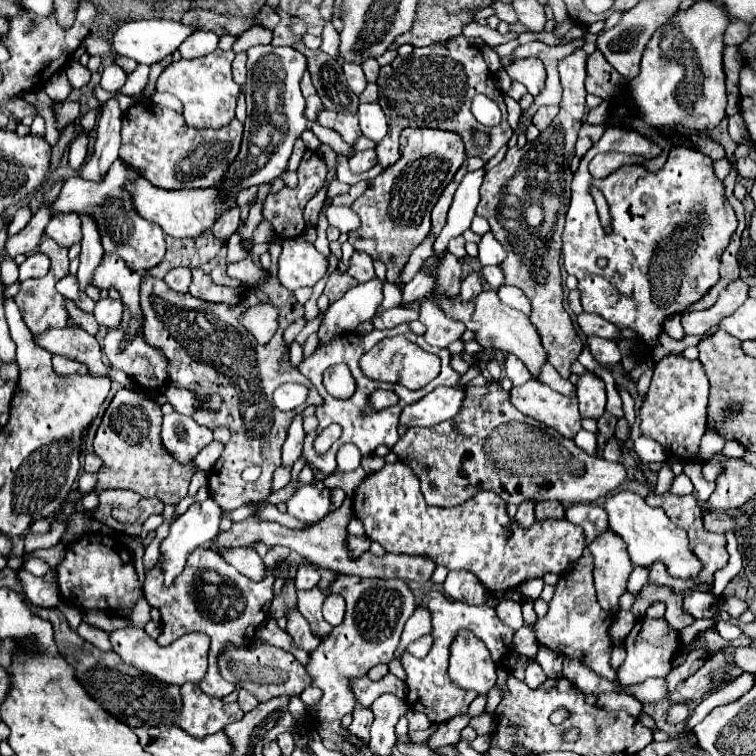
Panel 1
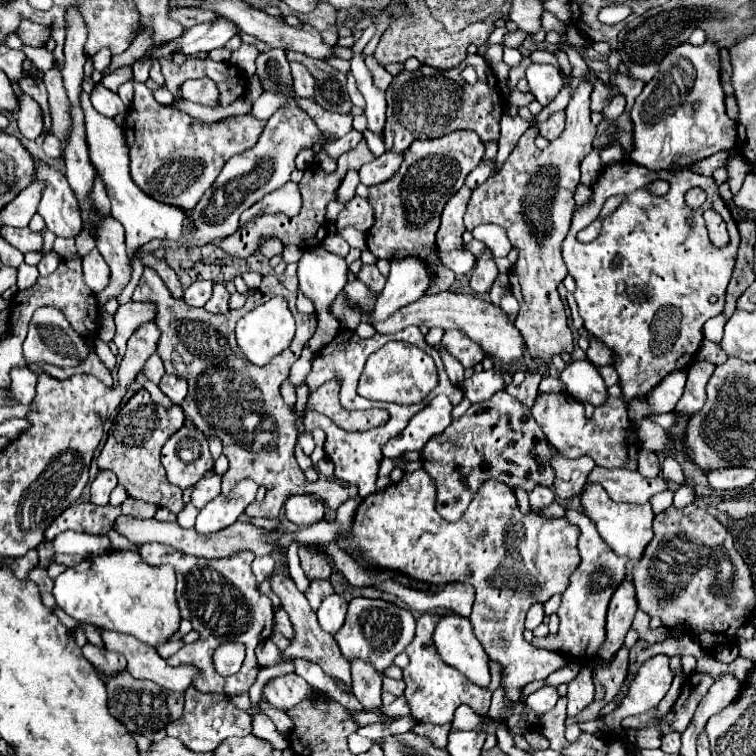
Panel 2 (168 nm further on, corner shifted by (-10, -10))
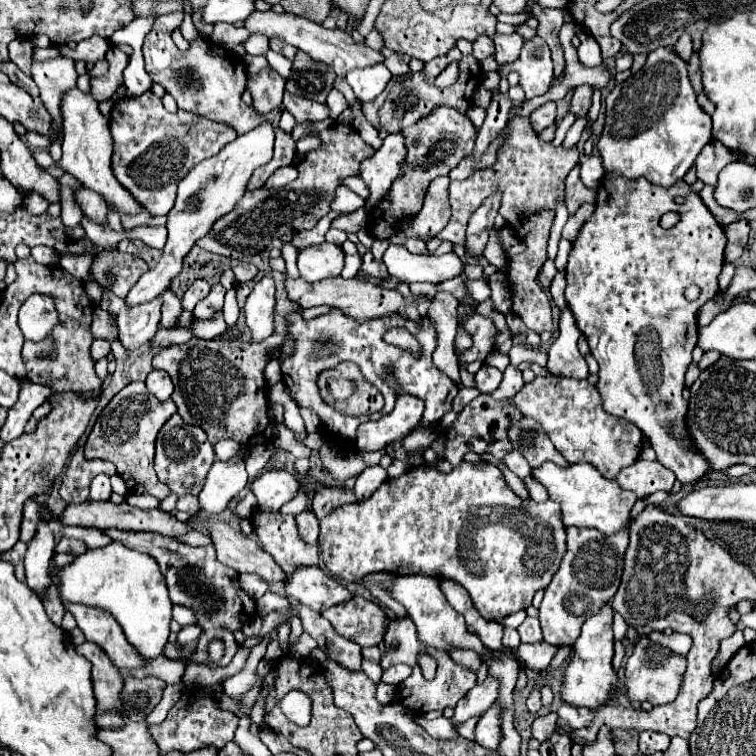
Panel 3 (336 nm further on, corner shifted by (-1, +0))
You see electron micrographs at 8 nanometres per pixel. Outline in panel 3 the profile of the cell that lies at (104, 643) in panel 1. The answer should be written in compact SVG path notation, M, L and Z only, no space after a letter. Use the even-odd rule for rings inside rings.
M93 642L79 644L77 652L93 664L91 676L97 698L97 712L107 712L107 710L121 712L121 700L119 700L119 692L123 686L121 672L113 666L113 662L109 662L109 656L99 646L93 646Z

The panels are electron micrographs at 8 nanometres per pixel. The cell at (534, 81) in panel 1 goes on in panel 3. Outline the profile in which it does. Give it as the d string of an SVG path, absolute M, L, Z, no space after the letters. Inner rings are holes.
M535 36L525 42L517 62L509 62L499 66L498 69L505 75L508 72L519 72L521 76L519 84L525 90L527 100L533 96L541 96L549 90L553 80L551 50L539 36Z

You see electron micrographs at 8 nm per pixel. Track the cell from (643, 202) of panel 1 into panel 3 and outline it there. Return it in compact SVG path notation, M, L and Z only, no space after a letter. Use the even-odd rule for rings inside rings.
M609 174L597 188L595 212L581 226L569 252L565 298L577 320L577 328L587 336L591 354L599 362L597 390L601 392L603 408L613 416L637 424L657 452L657 460L683 484L693 484L711 470L693 448L693 442L689 442L685 426L687 402L681 394L685 388L683 374L691 364L691 352L697 344L697 312L719 292L717 276L723 268L725 244L727 236L721 224L703 204L701 196L691 192L691 184L685 180L665 188L653 186L643 178L629 182L627 178L613 178ZM671 210L681 214L681 222L665 230L659 226L659 218ZM689 284L697 284L703 290L703 300L689 302L683 296Z

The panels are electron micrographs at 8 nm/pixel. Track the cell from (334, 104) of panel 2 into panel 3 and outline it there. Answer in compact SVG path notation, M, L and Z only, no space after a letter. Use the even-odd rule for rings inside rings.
M297 52L291 78L285 88L297 96L323 104L333 88L333 82L335 82L333 68L325 66L323 62L313 60L305 52Z

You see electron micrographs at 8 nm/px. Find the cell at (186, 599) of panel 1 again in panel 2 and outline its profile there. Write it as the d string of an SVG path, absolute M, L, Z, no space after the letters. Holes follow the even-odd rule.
M138 544L138 554L146 558L148 562L168 562L176 568L178 578L178 606L182 618L188 618L194 626L194 630L200 632L200 640L194 644L186 644L182 650L178 650L174 656L166 658L170 666L190 664L198 670L198 674L192 680L192 686L198 692L218 692L224 696L234 696L238 692L248 692L258 676L258 662L254 656L254 650L260 642L268 640L272 636L272 622L274 622L274 608L268 596L260 594L256 586L256 578L252 574L252 560L256 558L248 550L240 550L234 556L226 558L196 558L190 554L174 552L172 548L164 548L160 544ZM224 642L242 642L245 646L246 656L240 672L234 676L220 676L214 670L212 654L214 650Z

